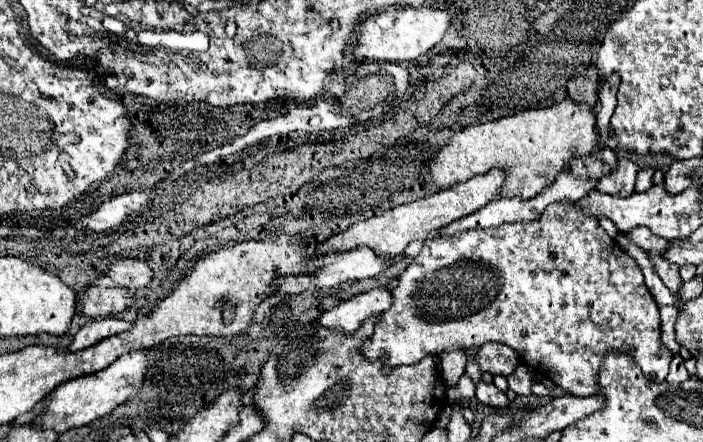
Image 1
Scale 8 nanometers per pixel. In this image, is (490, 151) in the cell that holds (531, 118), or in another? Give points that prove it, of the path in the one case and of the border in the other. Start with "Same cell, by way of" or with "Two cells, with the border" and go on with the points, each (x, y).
Same cell, by way of (508, 131)

